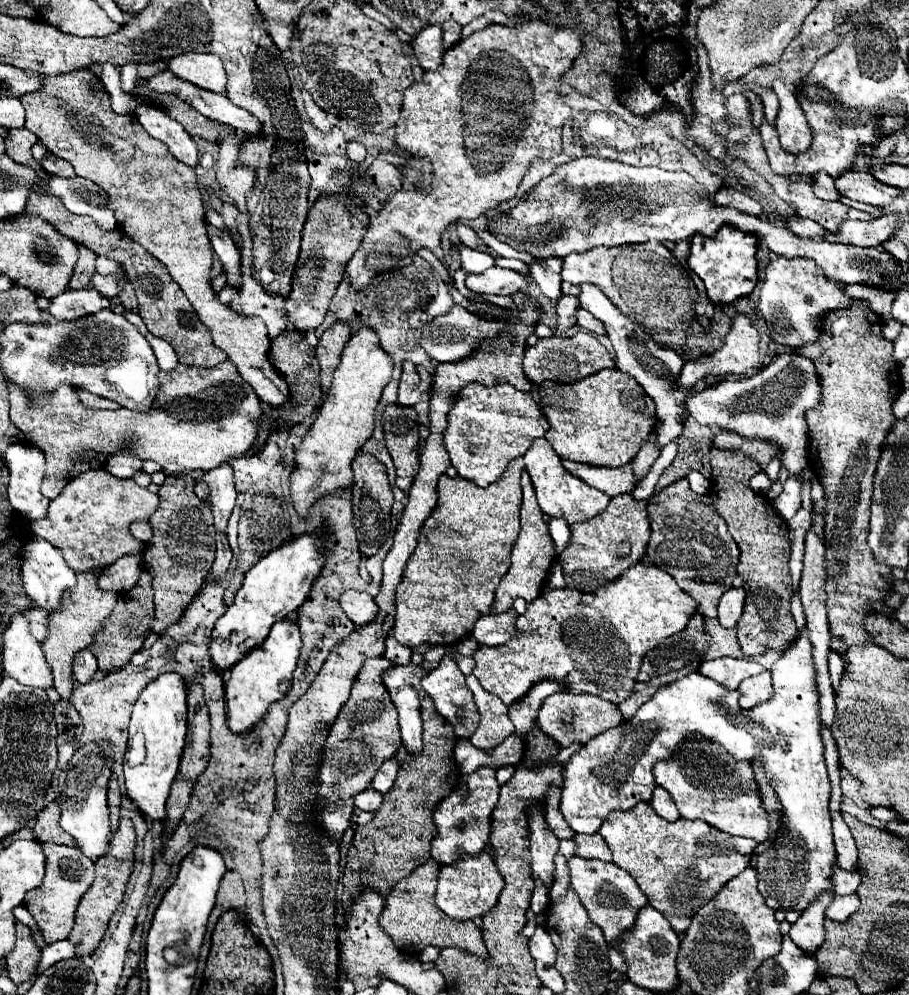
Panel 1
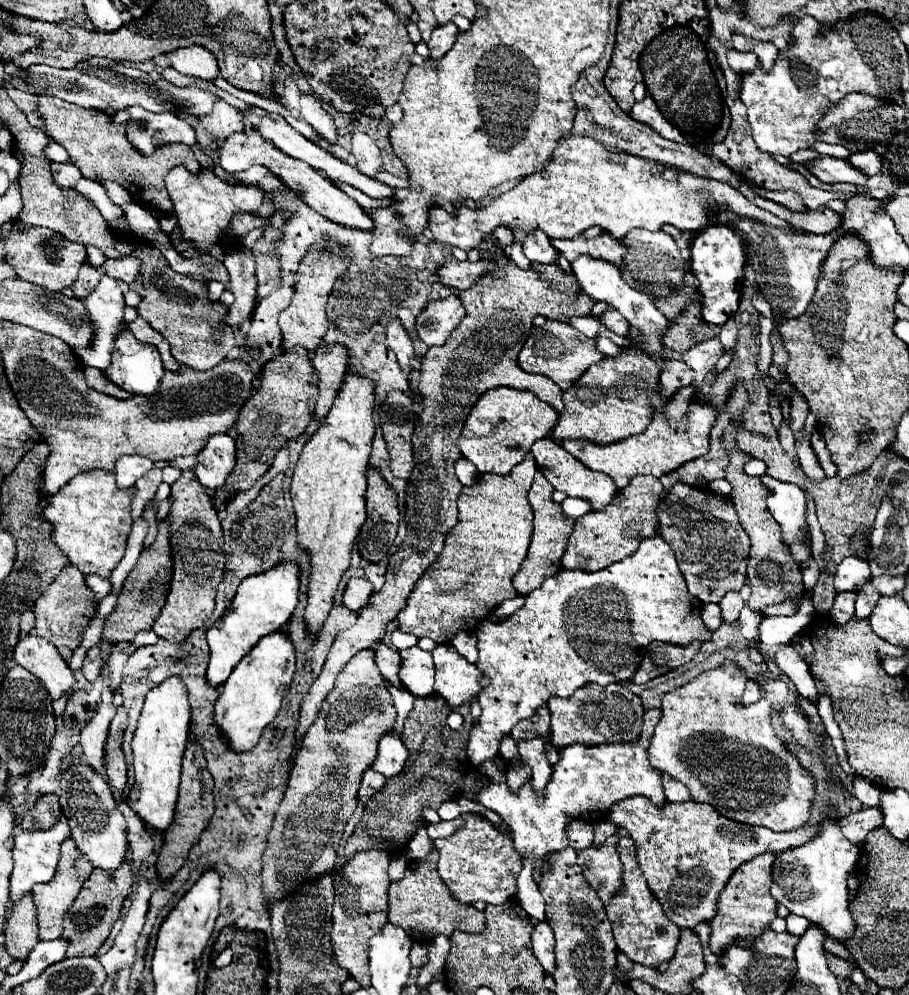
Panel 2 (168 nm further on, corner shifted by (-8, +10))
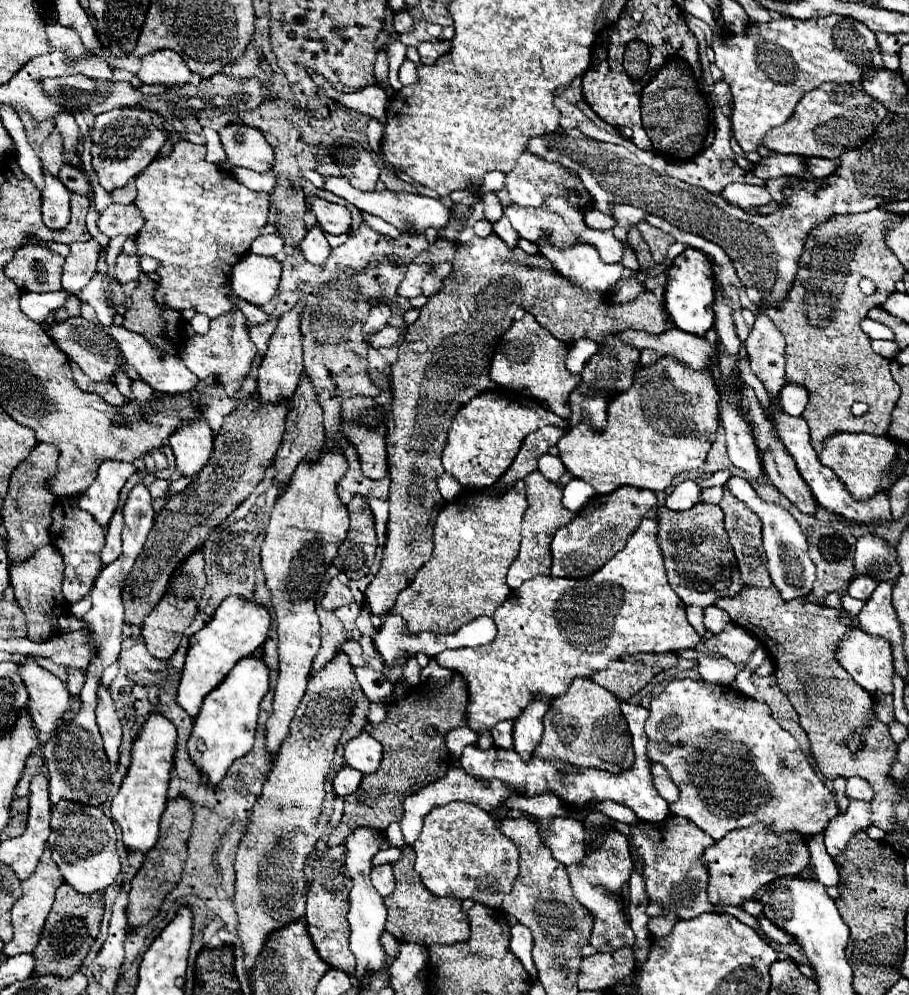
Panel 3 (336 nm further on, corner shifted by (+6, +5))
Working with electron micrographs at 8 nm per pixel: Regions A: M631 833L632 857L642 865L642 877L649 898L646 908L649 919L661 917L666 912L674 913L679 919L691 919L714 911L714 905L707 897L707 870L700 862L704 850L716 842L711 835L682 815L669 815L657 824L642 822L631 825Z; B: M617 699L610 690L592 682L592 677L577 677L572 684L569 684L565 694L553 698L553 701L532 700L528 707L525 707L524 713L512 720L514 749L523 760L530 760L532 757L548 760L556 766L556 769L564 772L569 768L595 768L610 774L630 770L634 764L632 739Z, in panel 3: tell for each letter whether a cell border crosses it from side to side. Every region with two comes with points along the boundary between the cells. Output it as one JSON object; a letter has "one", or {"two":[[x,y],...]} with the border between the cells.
{"A":"one","B":{"two":[[550,701],[542,717],[542,733],[540,740],[532,750],[532,756]]}}

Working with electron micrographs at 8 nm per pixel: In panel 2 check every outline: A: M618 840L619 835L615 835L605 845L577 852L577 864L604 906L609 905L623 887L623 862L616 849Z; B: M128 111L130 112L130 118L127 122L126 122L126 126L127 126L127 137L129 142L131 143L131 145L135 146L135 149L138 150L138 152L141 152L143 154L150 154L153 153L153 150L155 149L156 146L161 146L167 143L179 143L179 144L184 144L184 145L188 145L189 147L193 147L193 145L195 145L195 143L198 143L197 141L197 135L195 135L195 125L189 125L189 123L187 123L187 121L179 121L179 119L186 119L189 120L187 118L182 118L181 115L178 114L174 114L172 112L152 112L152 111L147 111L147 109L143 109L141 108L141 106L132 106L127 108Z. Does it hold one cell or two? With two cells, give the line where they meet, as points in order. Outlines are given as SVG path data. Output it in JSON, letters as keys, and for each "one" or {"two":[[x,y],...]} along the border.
{"A":"one","B":"one"}

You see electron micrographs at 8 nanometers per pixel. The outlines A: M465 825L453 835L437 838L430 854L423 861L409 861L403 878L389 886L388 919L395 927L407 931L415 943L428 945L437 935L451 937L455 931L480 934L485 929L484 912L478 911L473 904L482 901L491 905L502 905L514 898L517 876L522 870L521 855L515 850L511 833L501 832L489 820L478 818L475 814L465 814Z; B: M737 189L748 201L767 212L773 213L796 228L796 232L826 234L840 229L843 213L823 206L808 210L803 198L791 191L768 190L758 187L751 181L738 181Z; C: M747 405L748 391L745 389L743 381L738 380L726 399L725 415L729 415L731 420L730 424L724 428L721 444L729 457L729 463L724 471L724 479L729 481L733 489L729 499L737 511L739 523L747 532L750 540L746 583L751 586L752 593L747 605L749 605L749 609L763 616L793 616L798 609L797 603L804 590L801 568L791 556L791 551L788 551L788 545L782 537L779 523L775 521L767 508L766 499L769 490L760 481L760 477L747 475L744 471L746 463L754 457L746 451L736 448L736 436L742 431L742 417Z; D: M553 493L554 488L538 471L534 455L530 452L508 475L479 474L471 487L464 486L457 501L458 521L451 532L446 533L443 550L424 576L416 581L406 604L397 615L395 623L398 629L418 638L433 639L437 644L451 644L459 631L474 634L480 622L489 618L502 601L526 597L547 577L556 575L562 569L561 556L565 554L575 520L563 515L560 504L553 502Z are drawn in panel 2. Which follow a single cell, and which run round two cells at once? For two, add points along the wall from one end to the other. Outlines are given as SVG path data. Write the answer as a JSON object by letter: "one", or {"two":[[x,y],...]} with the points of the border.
{"A":{"two":[[436,847],[438,852],[438,859],[435,865],[436,873],[455,899],[472,905]]},"B":{"two":[[755,185],[753,188],[760,196],[783,204],[790,210],[798,212],[808,210]]},"C":{"two":[[796,603],[786,600],[779,604],[769,605],[762,613]]},"D":{"two":[[537,469],[527,491],[533,513],[527,552],[511,579],[519,596]]}}

